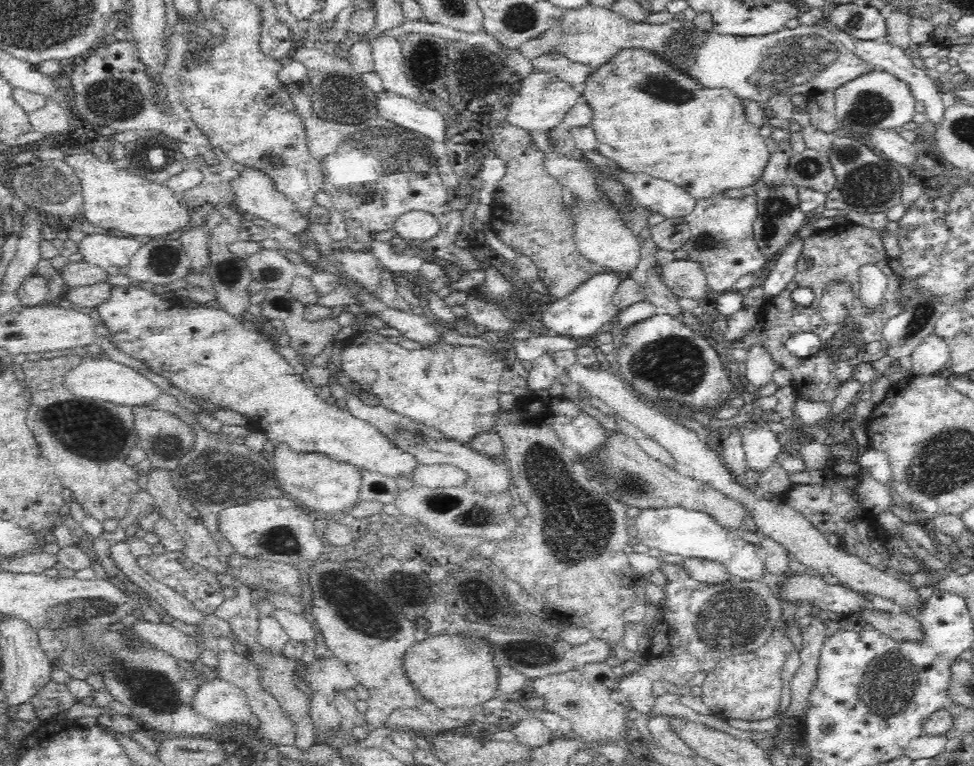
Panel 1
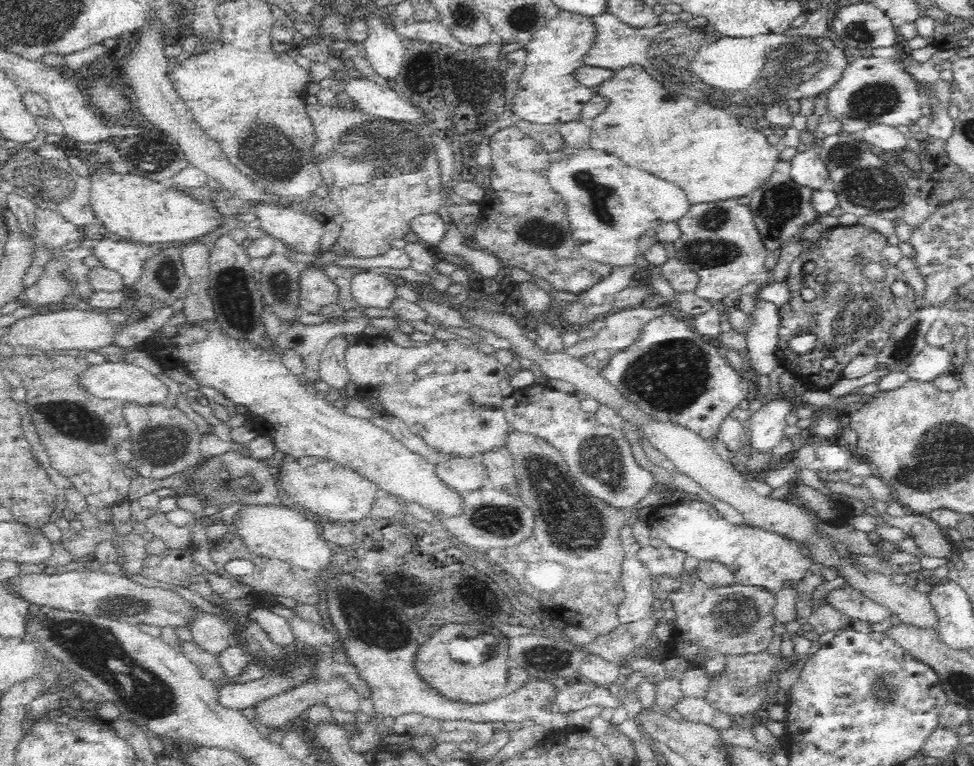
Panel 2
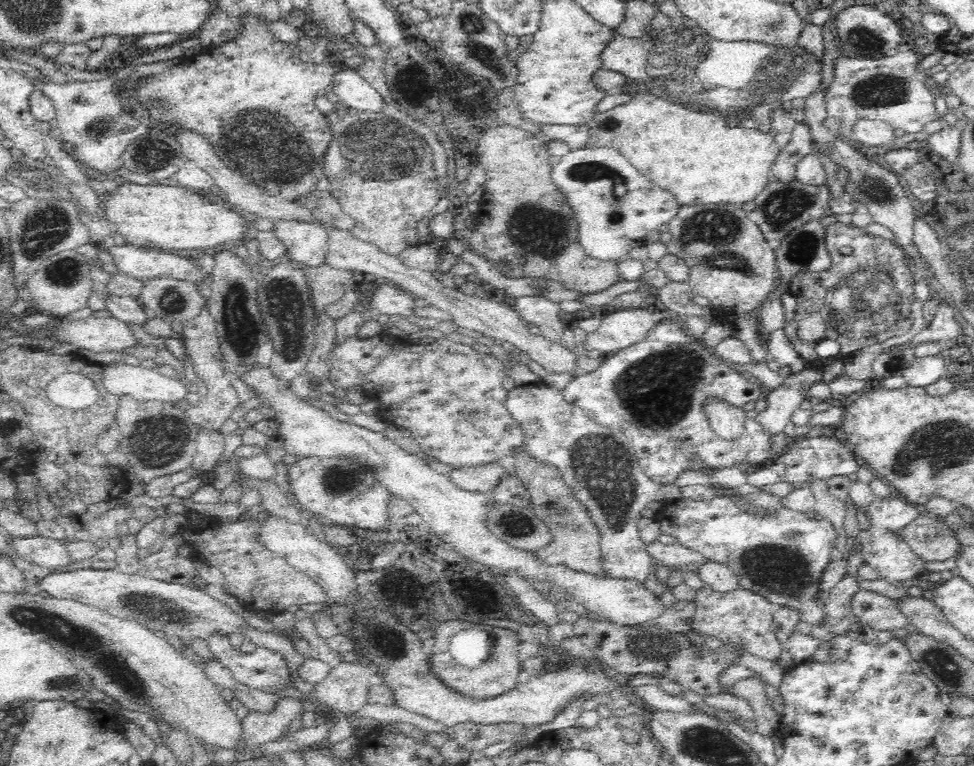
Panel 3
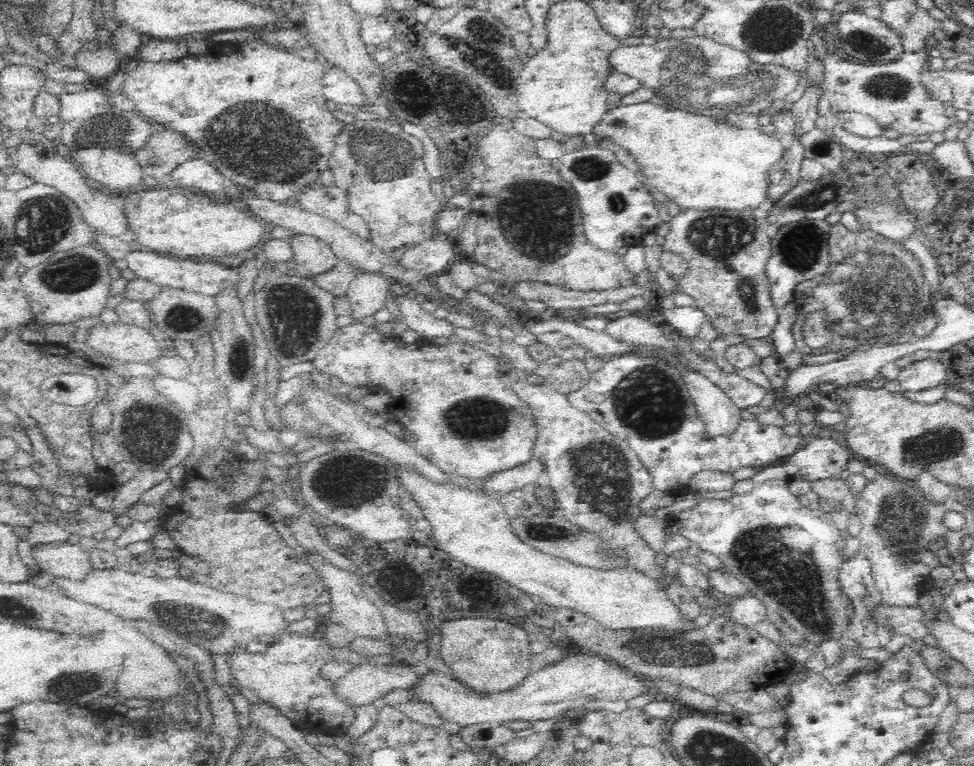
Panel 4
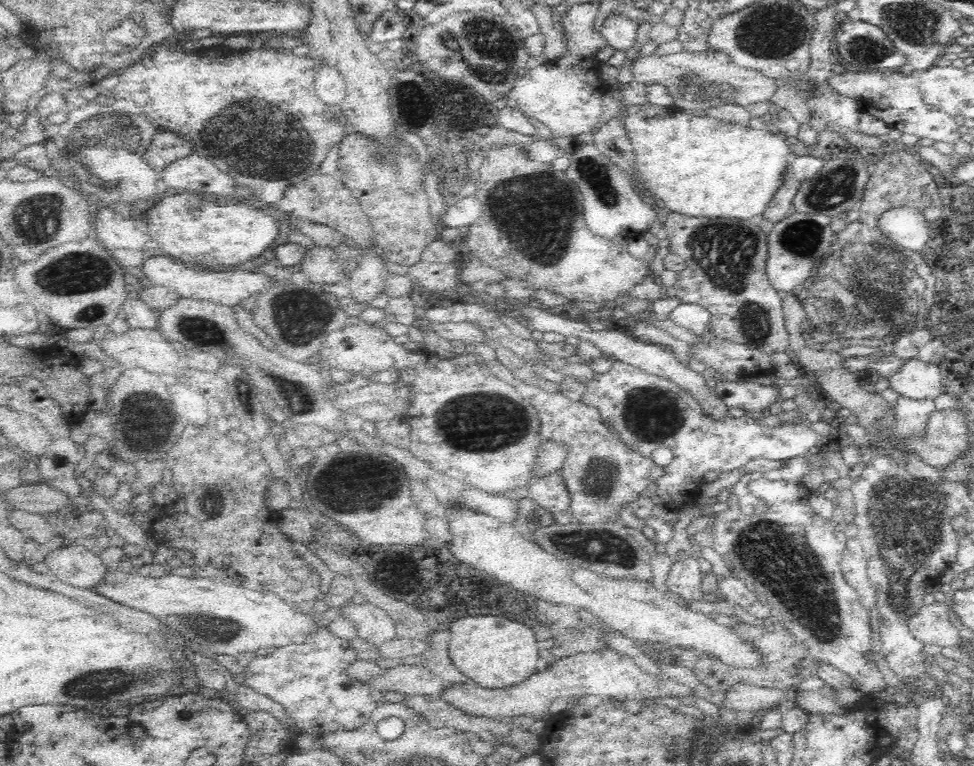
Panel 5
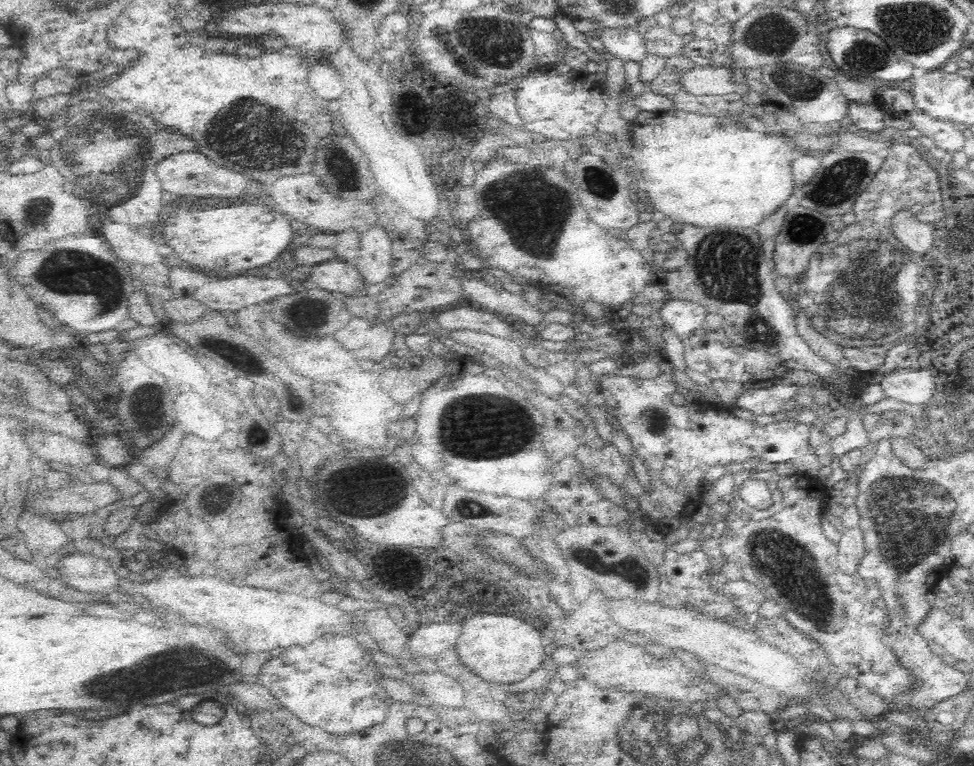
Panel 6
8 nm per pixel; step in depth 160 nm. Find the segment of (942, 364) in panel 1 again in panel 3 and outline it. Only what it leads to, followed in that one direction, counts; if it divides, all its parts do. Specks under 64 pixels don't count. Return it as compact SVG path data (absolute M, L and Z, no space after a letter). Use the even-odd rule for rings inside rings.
M940 355L916 358L910 368L903 373L908 386L930 386L946 377L946 362Z

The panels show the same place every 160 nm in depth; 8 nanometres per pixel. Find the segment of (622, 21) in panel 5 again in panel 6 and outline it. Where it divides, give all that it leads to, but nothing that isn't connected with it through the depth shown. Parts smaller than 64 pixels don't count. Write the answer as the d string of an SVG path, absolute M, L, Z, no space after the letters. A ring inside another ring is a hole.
M628 28L625 31L606 29L602 31L601 41L604 53L624 62L636 62L638 64L648 56L641 29Z

